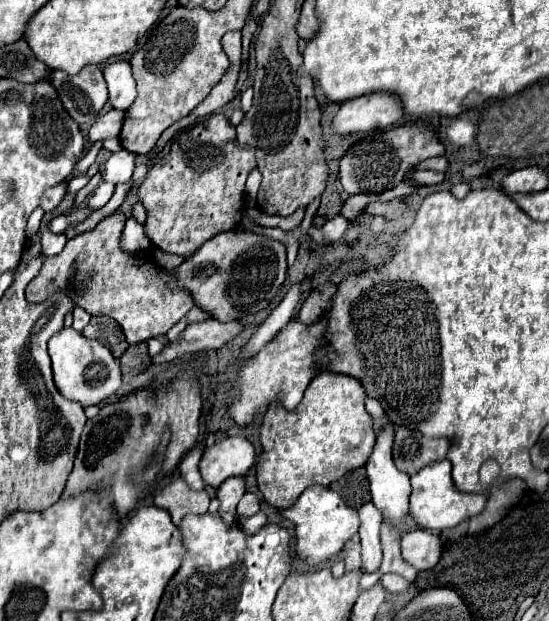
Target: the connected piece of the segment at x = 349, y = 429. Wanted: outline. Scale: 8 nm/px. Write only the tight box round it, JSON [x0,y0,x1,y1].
[257,372,377,508]

